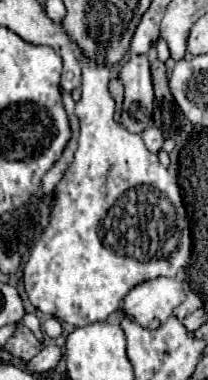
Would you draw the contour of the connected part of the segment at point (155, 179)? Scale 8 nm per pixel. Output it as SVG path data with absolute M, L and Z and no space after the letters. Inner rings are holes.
M79 48L75 54L83 72L81 98L75 102L75 114L81 122L79 146L75 160L53 190L55 202L49 228L31 248L31 256L25 264L25 290L31 304L41 312L71 326L85 326L107 320L109 314L117 312L133 286L157 276L175 276L185 268L191 254L191 230L185 206L181 204L177 178L161 166L157 154L145 148L139 134L127 132L113 120L115 102L107 90L109 68L89 60Z

